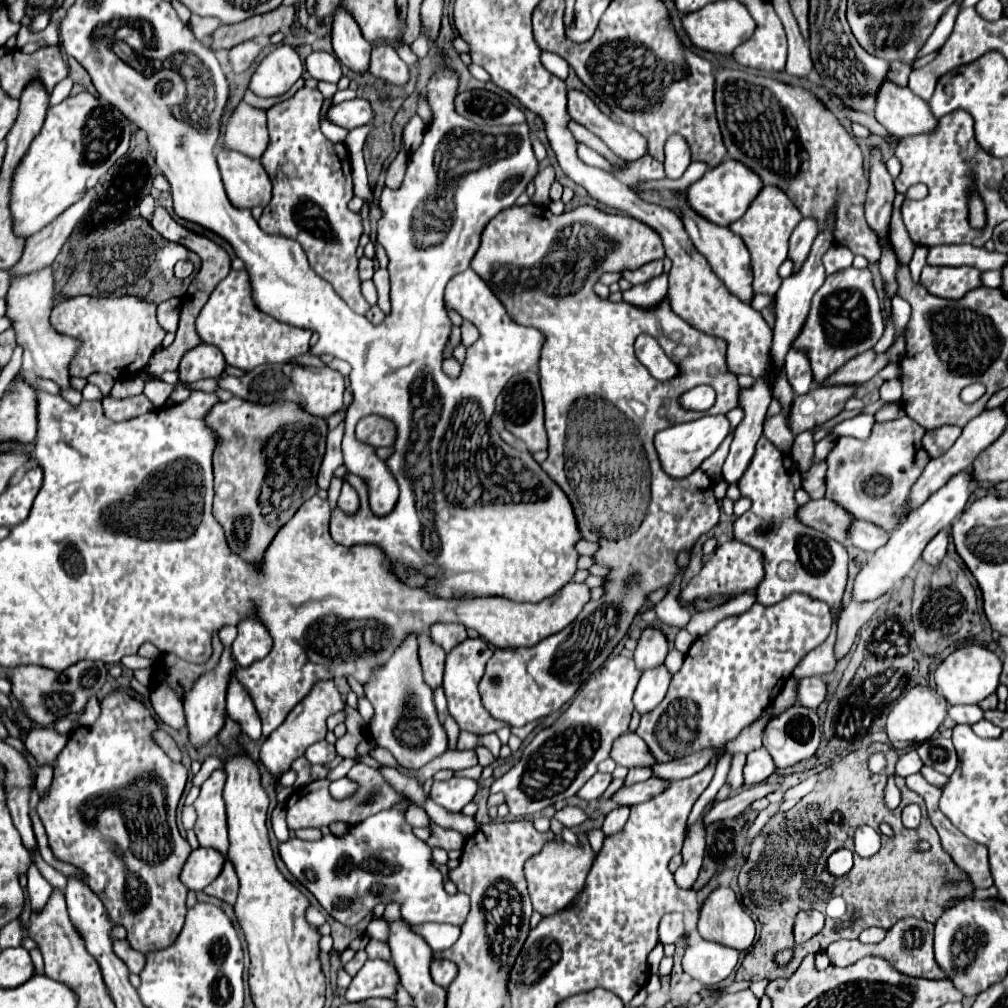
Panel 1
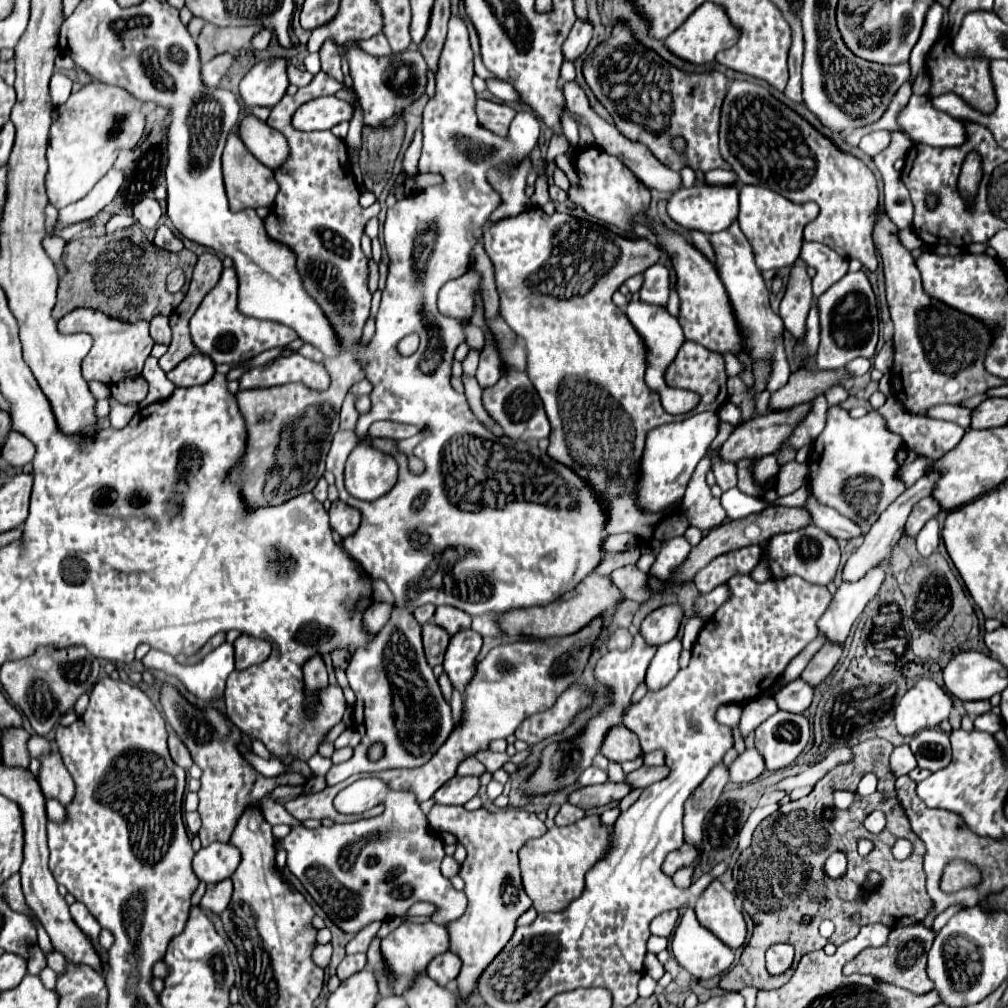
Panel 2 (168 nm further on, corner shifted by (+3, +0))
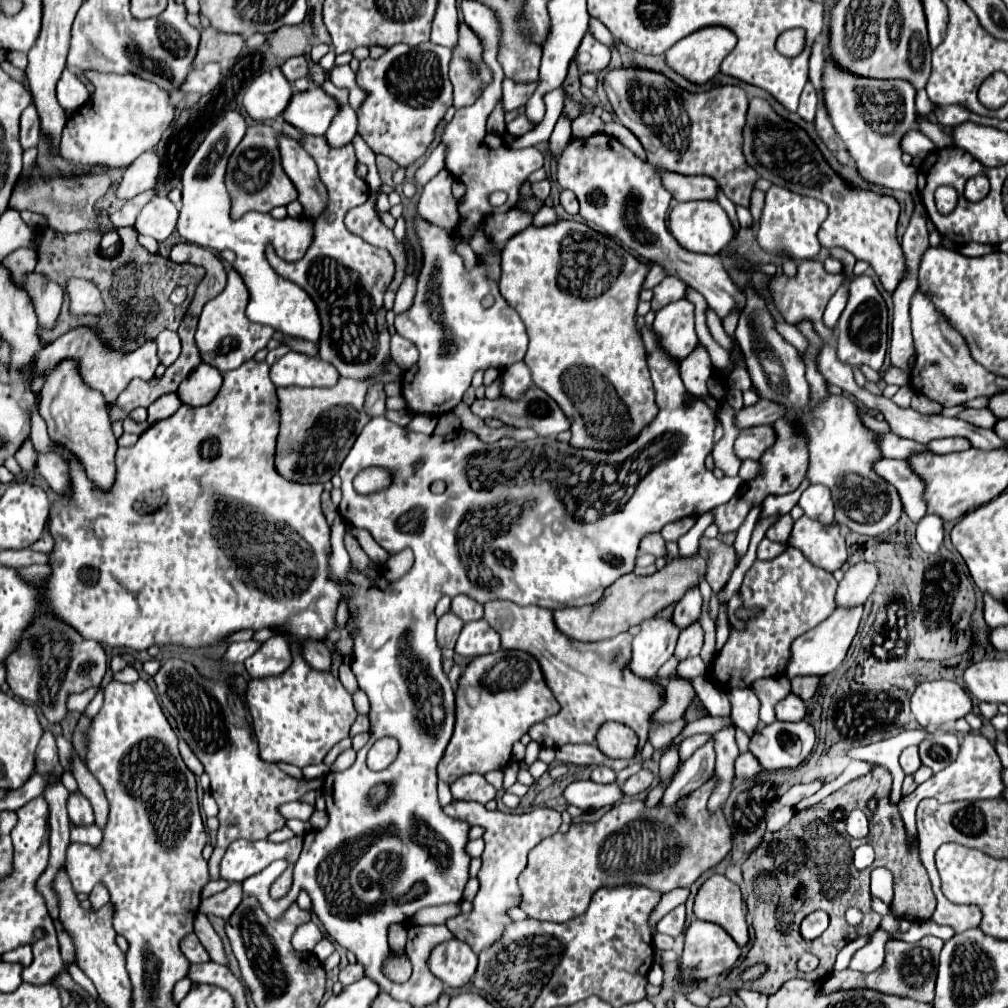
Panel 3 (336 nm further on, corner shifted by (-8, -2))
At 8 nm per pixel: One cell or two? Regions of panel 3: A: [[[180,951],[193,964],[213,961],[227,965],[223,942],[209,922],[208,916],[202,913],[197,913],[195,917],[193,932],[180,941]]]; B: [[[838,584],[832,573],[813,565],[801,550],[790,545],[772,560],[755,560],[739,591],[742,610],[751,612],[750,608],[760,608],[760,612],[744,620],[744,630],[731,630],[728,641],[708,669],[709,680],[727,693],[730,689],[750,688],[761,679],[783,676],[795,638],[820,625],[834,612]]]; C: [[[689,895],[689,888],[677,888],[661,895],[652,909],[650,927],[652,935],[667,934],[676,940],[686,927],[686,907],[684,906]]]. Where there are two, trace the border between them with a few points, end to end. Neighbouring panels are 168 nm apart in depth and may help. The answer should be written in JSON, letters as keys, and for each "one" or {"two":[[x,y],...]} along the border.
{"A":{"two":[[193,930],[193,933],[211,960]]},"B":"one","C":{"two":[[683,905],[677,905],[657,922],[657,932]]}}

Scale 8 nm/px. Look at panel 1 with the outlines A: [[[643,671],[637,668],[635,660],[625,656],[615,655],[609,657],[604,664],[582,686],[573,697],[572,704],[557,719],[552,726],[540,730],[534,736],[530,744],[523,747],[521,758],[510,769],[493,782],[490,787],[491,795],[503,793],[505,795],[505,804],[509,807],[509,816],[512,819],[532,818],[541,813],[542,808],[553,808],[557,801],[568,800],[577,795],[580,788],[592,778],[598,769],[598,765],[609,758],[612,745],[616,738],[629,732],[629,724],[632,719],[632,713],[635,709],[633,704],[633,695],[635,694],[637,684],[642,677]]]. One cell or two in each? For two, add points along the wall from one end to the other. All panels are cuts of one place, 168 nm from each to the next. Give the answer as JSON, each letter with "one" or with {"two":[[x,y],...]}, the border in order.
{"A":"one"}

